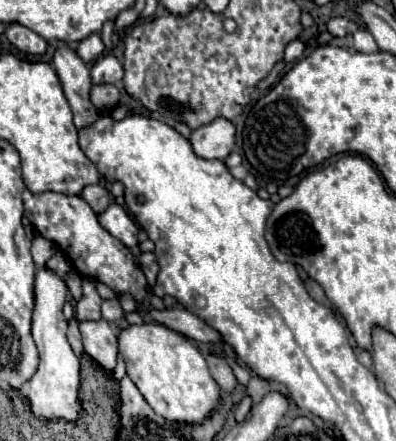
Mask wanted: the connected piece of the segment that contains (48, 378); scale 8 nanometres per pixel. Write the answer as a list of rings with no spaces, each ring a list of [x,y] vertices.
[[[39,267],[35,273],[35,309],[33,309],[33,325],[31,335],[39,351],[39,367],[35,375],[25,383],[21,394],[31,401],[31,411],[39,419],[53,419],[63,417],[67,421],[75,421],[79,415],[79,359],[73,353],[65,333],[67,333],[67,319],[63,317],[63,303],[67,299],[67,285],[55,271],[47,267]]]

